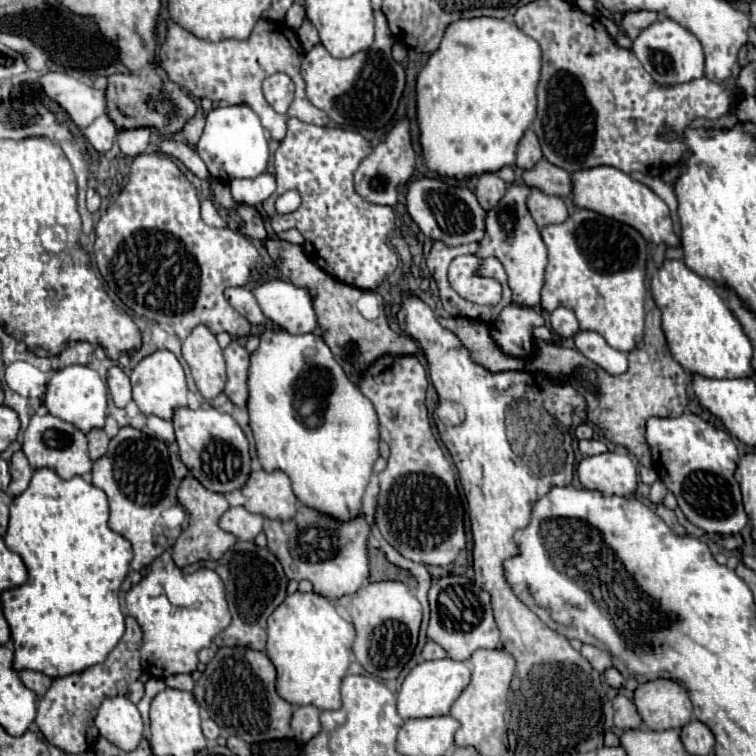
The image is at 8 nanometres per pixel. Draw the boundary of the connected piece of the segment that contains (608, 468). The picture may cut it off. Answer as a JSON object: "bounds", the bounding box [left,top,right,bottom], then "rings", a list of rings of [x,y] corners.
{"bounds":[578,451,638,495],"rings":[[[608,451],[602,455],[594,457],[584,457],[578,465],[578,479],[580,483],[590,489],[590,491],[602,491],[602,495],[630,495],[636,491],[638,477],[636,477],[636,467],[628,453],[618,451]]]}

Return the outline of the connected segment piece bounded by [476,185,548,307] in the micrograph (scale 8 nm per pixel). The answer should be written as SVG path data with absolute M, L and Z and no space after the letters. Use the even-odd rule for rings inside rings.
M510 185L506 195L486 213L486 233L478 241L478 257L496 257L506 275L508 287L512 289L512 303L520 307L538 307L540 305L540 291L544 285L544 269L546 269L546 245L540 237L540 229L534 223L528 207L526 197L530 193L528 185Z

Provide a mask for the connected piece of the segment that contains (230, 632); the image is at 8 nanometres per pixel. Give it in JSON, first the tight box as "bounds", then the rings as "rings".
{"bounds":[190,541,288,651],"rings":[[[236,541],[234,547],[230,547],[230,551],[226,551],[226,555],[222,555],[222,559],[198,561],[190,567],[196,567],[196,569],[208,567],[208,569],[216,571],[226,585],[226,591],[228,591],[226,599],[230,605],[232,621],[230,621],[230,627],[226,627],[226,631],[222,631],[216,637],[216,643],[220,647],[244,645],[244,647],[250,647],[256,651],[264,651],[266,619],[284,601],[286,587],[288,587],[288,579],[284,575],[282,565],[278,563],[278,559],[266,547],[258,547],[254,541]]]}

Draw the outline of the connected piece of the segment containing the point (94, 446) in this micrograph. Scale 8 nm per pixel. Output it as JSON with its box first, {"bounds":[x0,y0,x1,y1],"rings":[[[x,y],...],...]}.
{"bounds":[88,429,108,461],"rings":[[[92,429],[90,433],[88,433],[88,453],[90,453],[90,459],[92,461],[96,461],[96,459],[100,459],[104,453],[106,453],[106,449],[108,449],[108,435],[104,433],[104,429]]]}

